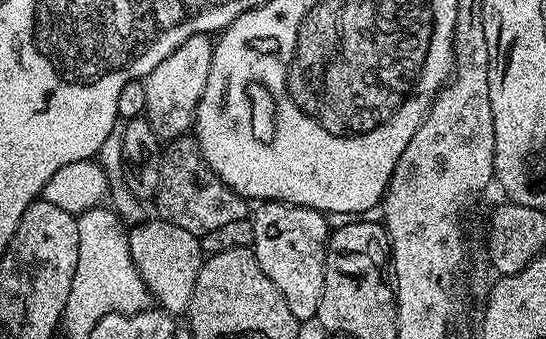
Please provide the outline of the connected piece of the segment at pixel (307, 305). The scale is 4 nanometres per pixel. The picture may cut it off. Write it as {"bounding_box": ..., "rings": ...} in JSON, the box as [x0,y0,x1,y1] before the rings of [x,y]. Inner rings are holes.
{"bounding_box":[253,201,328,321],"rings":[[[267,201],[256,207],[259,208],[253,211],[253,250],[257,265],[261,265],[265,277],[277,285],[293,317],[301,321],[314,320],[325,289],[328,216],[311,207],[298,207],[296,203]]]}

